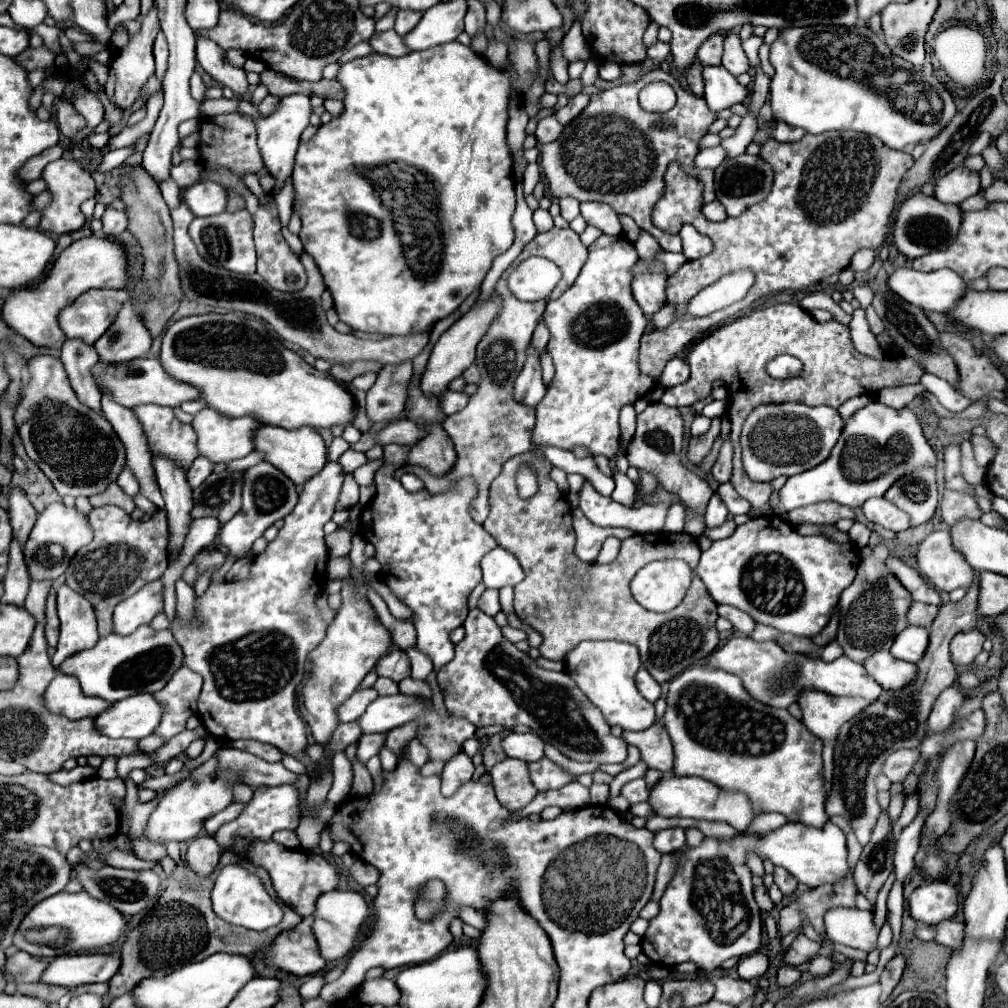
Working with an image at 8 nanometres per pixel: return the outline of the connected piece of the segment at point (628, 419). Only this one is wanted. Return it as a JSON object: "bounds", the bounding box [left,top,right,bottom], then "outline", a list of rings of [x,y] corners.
{"bounds":[610,404,636,472],"outline":[[[626,404],[620,410],[620,448],[614,454],[614,458],[610,458],[610,470],[612,472],[616,472],[616,458],[626,452],[626,444],[632,440],[634,430],[636,430],[636,412],[634,412],[632,404]]]}

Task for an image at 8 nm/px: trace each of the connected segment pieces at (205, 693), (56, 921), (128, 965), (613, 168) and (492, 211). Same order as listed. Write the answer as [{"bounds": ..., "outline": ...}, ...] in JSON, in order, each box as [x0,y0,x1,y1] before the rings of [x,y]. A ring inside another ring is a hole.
[{"bounds":[170,462,342,774],"outline":[[[328,462],[322,472],[304,484],[298,504],[288,516],[284,516],[284,526],[278,530],[278,536],[254,558],[248,580],[212,582],[208,590],[196,598],[196,616],[190,622],[182,622],[178,616],[170,622],[170,630],[184,650],[184,664],[204,678],[204,688],[198,698],[198,714],[204,728],[214,738],[226,742],[242,738],[268,742],[298,758],[306,766],[308,774],[314,770],[314,762],[304,756],[306,722],[296,708],[296,688],[306,674],[308,652],[326,636],[326,624],[320,620],[314,600],[326,584],[328,548],[322,528],[334,514],[342,482],[342,466]]]},{"bounds":[14,892,126,958],"outline":[[[58,892],[58,896],[50,896],[48,900],[42,900],[40,904],[36,904],[36,908],[32,908],[32,912],[28,912],[28,916],[24,916],[24,920],[20,922],[20,928],[16,930],[14,936],[14,946],[18,950],[24,950],[36,958],[44,958],[44,956],[60,956],[60,954],[84,954],[84,952],[92,952],[100,946],[112,944],[114,940],[120,938],[122,930],[126,928],[126,920],[124,916],[112,908],[110,904],[90,898],[86,892],[78,892],[78,894],[70,894],[70,892]],[[44,926],[58,926],[64,932],[64,942],[58,948],[50,948],[50,946],[40,946],[40,944],[30,944],[24,940],[24,932],[30,928],[44,928]]]},{"bounds":[108,850,302,998],"outline":[[[232,850],[224,852],[214,874],[210,874],[206,878],[202,878],[200,874],[194,876],[194,872],[188,866],[186,868],[176,866],[174,876],[168,878],[168,886],[158,896],[156,904],[146,912],[142,922],[126,934],[124,944],[122,944],[122,952],[120,952],[122,966],[116,972],[116,976],[110,980],[110,990],[108,990],[110,998],[132,992],[132,988],[136,988],[136,984],[140,984],[140,980],[144,980],[144,978],[172,974],[174,970],[182,968],[184,964],[200,962],[216,952],[232,952],[232,954],[246,954],[246,956],[254,954],[254,952],[270,946],[278,934],[292,930],[296,924],[300,924],[302,918],[288,904],[284,904],[280,898],[278,898],[278,904],[284,912],[284,918],[276,928],[268,928],[264,932],[250,932],[246,928],[222,922],[212,910],[210,890],[214,886],[214,878],[216,878],[218,870],[232,860],[238,860],[238,856]],[[182,878],[190,880],[188,890],[180,886]]]},{"bounds":[542,70,716,252],"outline":[[[662,70],[644,74],[636,84],[612,86],[600,96],[594,96],[588,108],[564,128],[562,136],[556,142],[542,146],[542,170],[546,174],[548,188],[552,182],[552,196],[556,198],[606,198],[600,202],[610,204],[616,212],[634,218],[634,222],[642,230],[650,232],[664,250],[682,252],[678,236],[662,232],[652,224],[652,210],[664,194],[664,172],[670,162],[678,162],[690,176],[702,180],[704,204],[716,198],[714,172],[694,168],[698,142],[714,120],[716,114],[708,110],[704,98],[686,92],[674,76]],[[656,80],[670,84],[678,96],[678,102],[670,112],[652,114],[642,110],[638,104],[638,92]]]},{"bounds":[292,40,540,336],"outline":[[[512,40],[508,50],[510,68],[516,72],[516,78],[512,80],[510,72],[492,66],[484,56],[478,56],[476,52],[472,52],[472,48],[460,42],[440,44],[422,52],[410,52],[400,58],[368,54],[364,58],[356,58],[340,66],[336,80],[344,84],[344,112],[342,116],[320,126],[316,138],[312,138],[308,144],[300,144],[292,180],[296,188],[296,206],[302,218],[300,240],[304,244],[304,250],[314,256],[320,268],[324,284],[332,292],[340,320],[346,322],[350,328],[382,336],[404,336],[412,332],[432,330],[438,320],[450,316],[476,288],[480,288],[486,272],[492,266],[492,260],[512,246],[512,214],[516,206],[516,196],[512,192],[512,158],[508,152],[508,144],[506,148],[502,148],[502,136],[506,136],[510,98],[516,94],[526,94],[538,74],[540,64],[534,46],[536,44],[528,40]]]}]

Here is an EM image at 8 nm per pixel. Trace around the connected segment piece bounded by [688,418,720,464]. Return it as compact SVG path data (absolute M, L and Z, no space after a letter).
M714 418L712 420L712 426L710 426L710 430L706 434L696 436L696 438L690 438L688 460L692 464L700 464L706 458L706 454L712 450L712 444L718 438L718 434L720 434L720 418Z

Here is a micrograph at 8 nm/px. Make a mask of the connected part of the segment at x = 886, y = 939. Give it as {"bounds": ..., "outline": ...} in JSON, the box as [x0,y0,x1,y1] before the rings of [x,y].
{"bounds":[871,920,893,955],"outline":[[[886,920],[878,936],[878,948],[871,952],[872,955],[880,955],[881,950],[888,947],[891,944],[892,938],[893,938],[892,929]]]}

